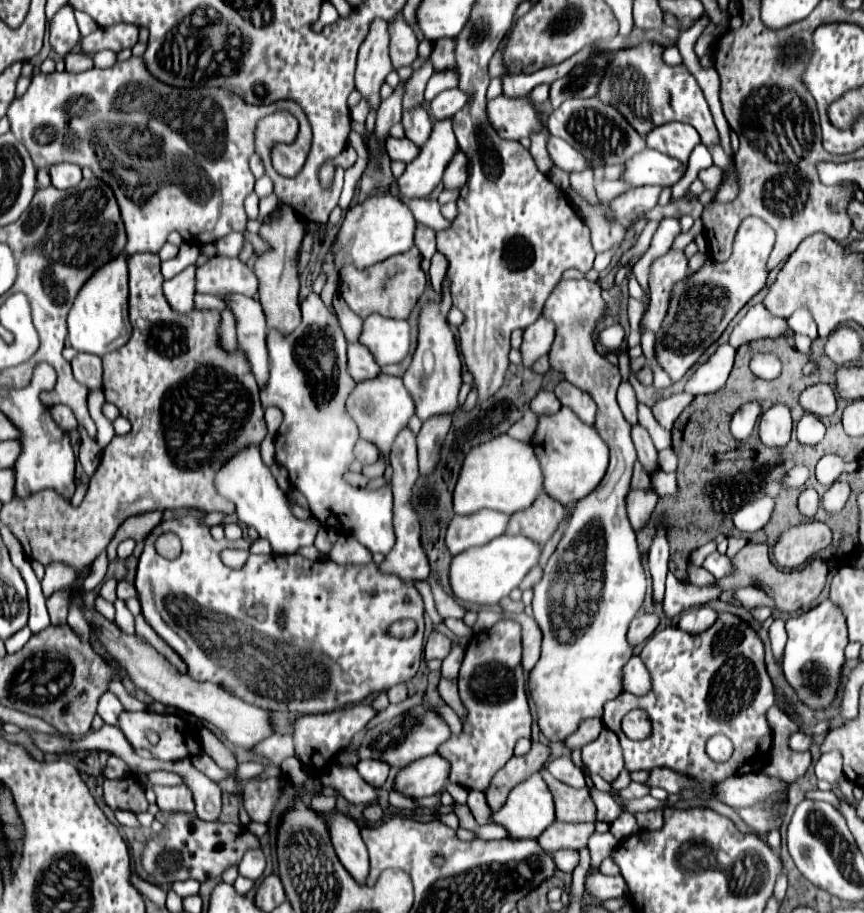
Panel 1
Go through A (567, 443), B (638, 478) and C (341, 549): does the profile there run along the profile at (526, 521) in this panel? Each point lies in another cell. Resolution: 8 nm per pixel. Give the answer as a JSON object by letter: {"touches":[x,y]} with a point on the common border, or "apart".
{"A":{"touches":[555,499]},"B":"apart","C":"apart"}

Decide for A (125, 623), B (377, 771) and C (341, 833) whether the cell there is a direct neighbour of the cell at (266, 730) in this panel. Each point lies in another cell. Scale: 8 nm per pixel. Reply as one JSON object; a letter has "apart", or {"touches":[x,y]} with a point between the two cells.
{"A":{"touches":[121,630]},"B":"apart","C":"apart"}

